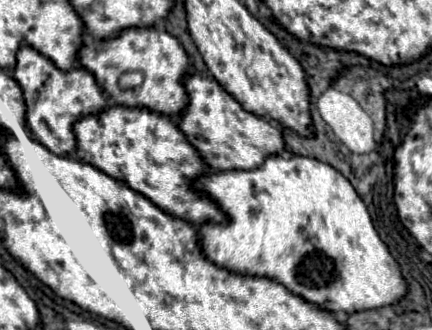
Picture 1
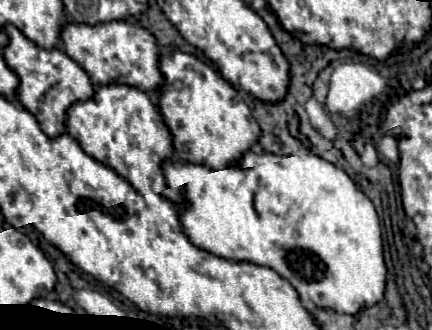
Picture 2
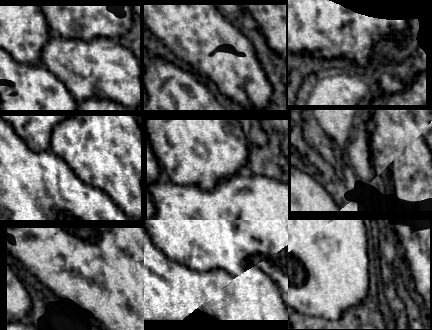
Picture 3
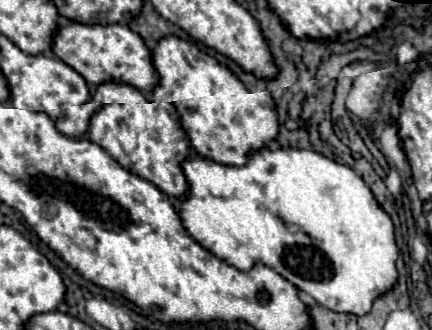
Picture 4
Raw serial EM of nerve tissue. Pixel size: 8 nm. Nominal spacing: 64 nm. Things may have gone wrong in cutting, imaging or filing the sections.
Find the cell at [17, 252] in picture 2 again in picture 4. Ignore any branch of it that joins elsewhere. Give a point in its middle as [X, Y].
[16, 282]

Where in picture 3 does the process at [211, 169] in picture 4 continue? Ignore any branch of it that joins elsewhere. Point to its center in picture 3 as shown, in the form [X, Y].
[268, 224]

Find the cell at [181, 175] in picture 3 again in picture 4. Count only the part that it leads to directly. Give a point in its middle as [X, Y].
[227, 111]

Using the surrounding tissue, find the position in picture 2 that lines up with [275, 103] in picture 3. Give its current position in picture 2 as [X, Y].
[285, 80]

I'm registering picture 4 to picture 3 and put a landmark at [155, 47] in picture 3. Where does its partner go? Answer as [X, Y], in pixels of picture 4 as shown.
[171, 36]

